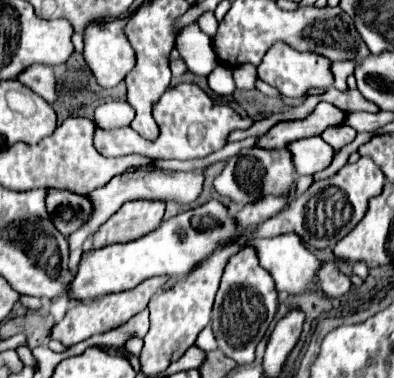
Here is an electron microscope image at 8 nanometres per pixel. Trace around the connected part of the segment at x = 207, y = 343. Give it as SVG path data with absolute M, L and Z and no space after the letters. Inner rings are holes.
M206 326L206 328L198 334L196 344L198 344L204 352L212 352L212 350L216 350L216 340L214 340L214 334L212 334L212 328L210 328L210 326Z

